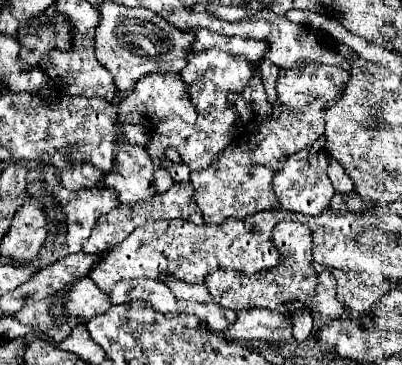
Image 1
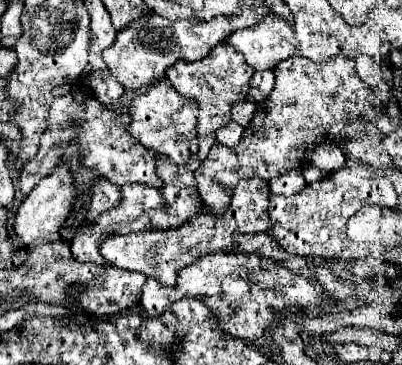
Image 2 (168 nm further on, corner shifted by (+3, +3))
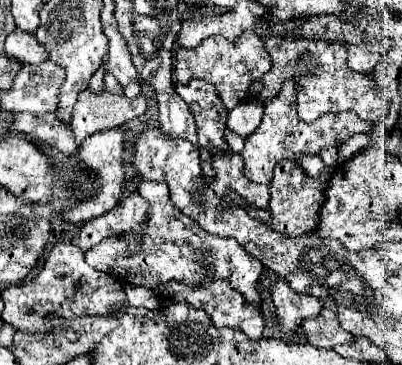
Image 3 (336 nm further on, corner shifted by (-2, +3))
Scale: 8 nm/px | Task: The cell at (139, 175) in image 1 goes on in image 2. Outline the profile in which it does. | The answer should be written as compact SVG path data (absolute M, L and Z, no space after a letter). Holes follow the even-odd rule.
M157 155L157 175L161 175L161 179L165 183L163 189L161 189L161 193L165 195L165 201L169 205L179 197L179 191L183 187L197 189L193 173L197 171L199 165L201 165L199 157L195 157L195 163L175 165L175 163L169 163L169 159L165 159L163 155Z

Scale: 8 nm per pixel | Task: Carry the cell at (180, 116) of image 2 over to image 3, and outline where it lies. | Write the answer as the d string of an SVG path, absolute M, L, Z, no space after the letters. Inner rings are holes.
M194 79L188 85L176 83L176 93L190 107L196 127L198 127L198 145L210 153L226 149L224 131L228 111L222 105L222 99L216 95L214 87L204 79Z

